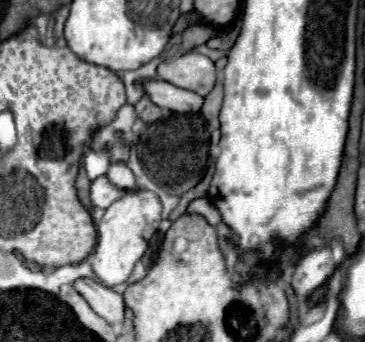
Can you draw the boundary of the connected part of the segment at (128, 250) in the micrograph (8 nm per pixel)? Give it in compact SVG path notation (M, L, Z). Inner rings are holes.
M136 189L130 195L124 195L120 201L112 203L102 221L96 225L96 233L98 233L98 243L94 247L94 251L86 257L88 263L92 265L92 271L96 275L96 279L104 285L104 287L114 287L120 283L126 283L136 261L144 255L148 241L154 233L154 225L160 223L160 201L154 193L150 191L140 191Z

